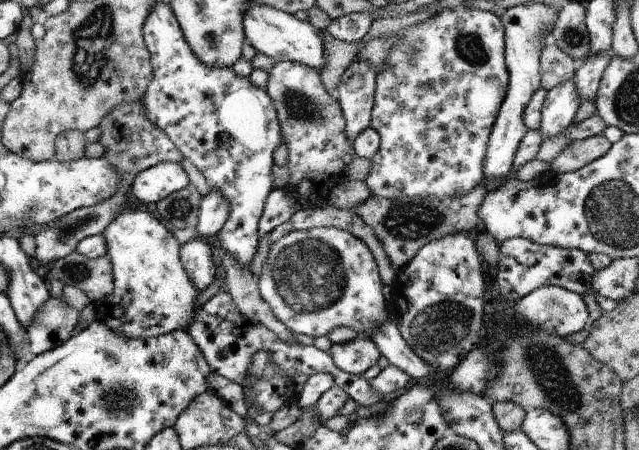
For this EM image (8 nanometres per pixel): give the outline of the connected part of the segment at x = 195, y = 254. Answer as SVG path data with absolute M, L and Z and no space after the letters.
M202 237L182 245L181 262L185 266L194 287L204 291L215 279L215 265L212 260L211 243Z

